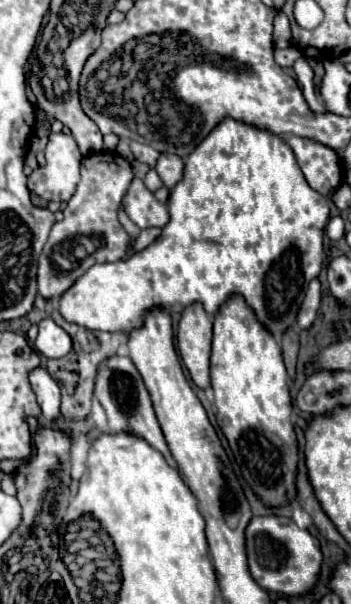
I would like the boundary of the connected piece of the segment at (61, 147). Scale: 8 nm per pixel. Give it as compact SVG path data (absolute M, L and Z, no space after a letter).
M50 133L46 165L32 171L28 189L46 201L68 201L80 181L80 149L70 133Z

